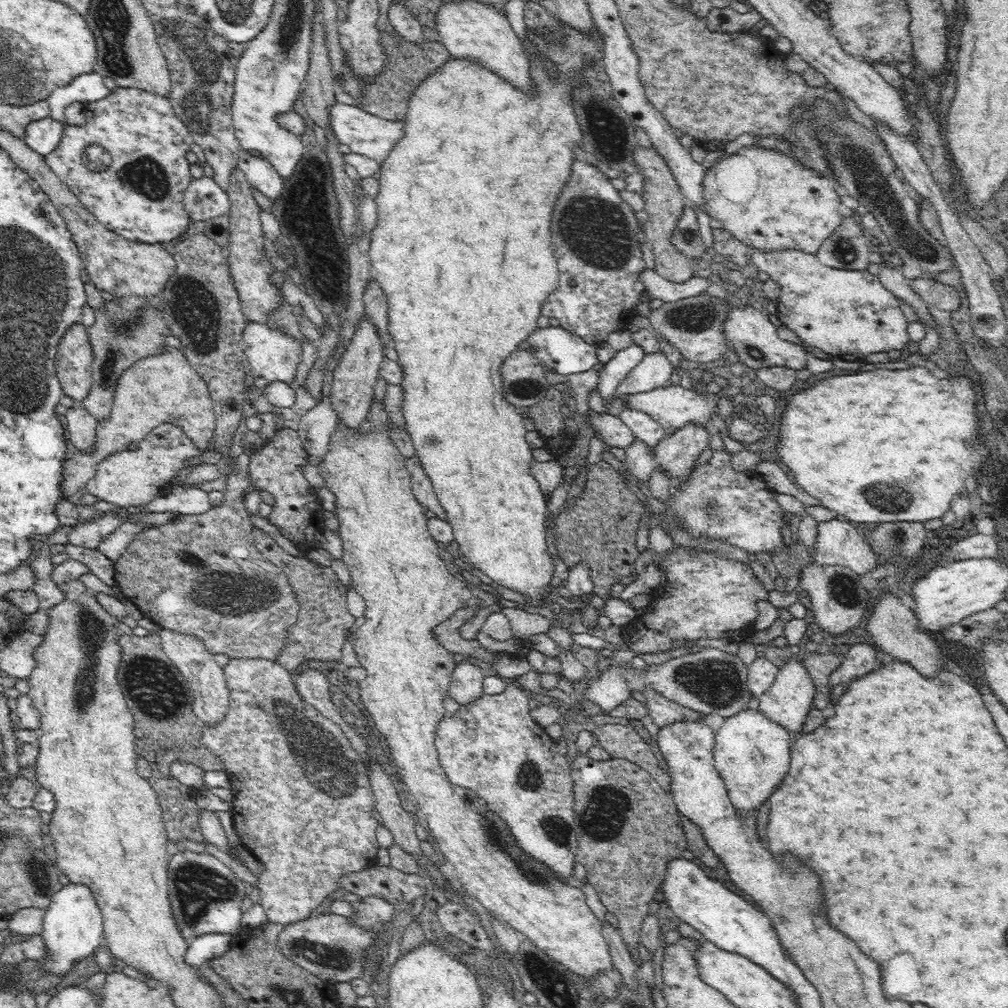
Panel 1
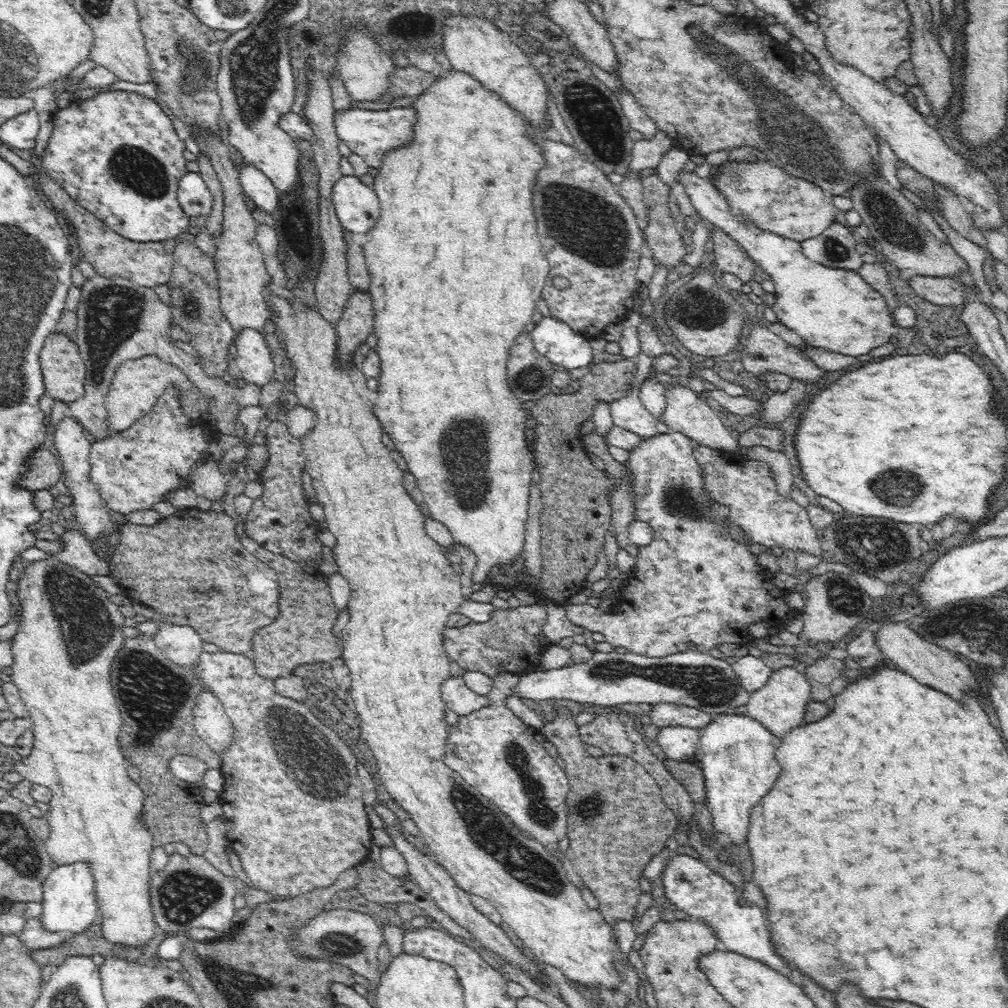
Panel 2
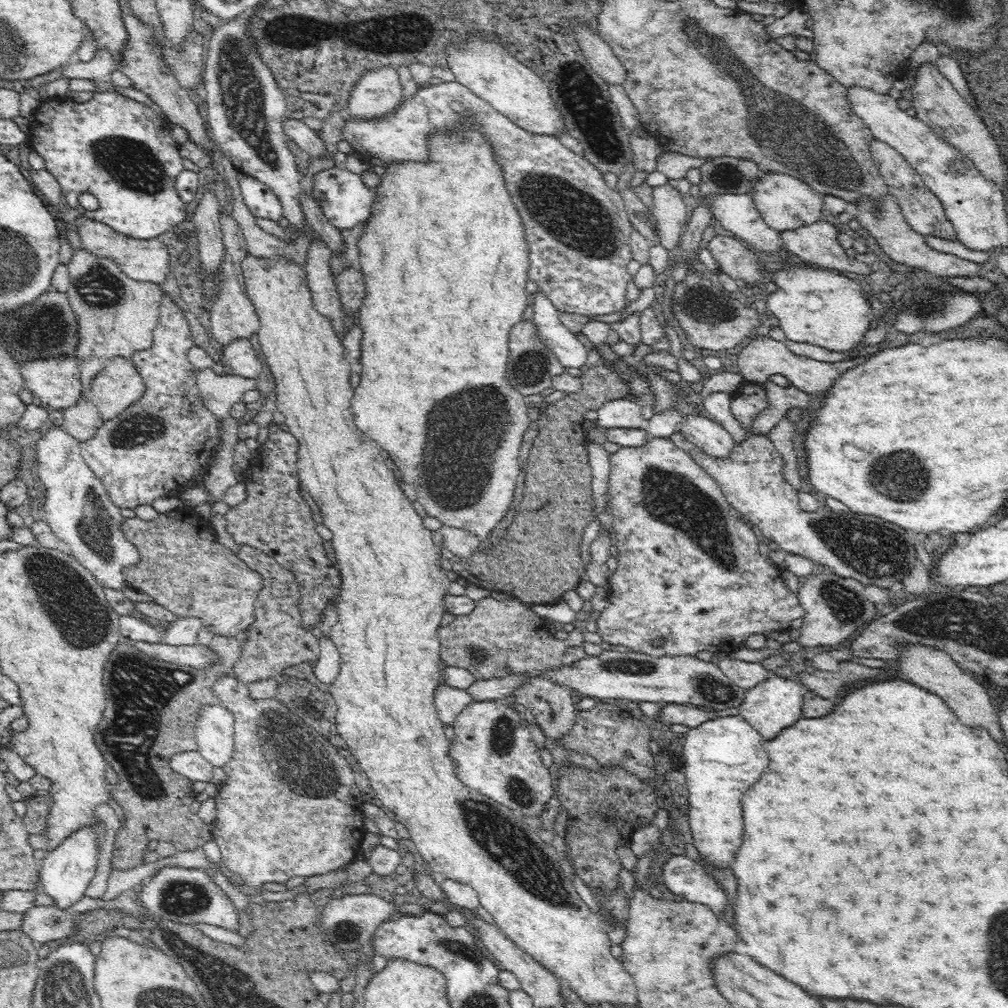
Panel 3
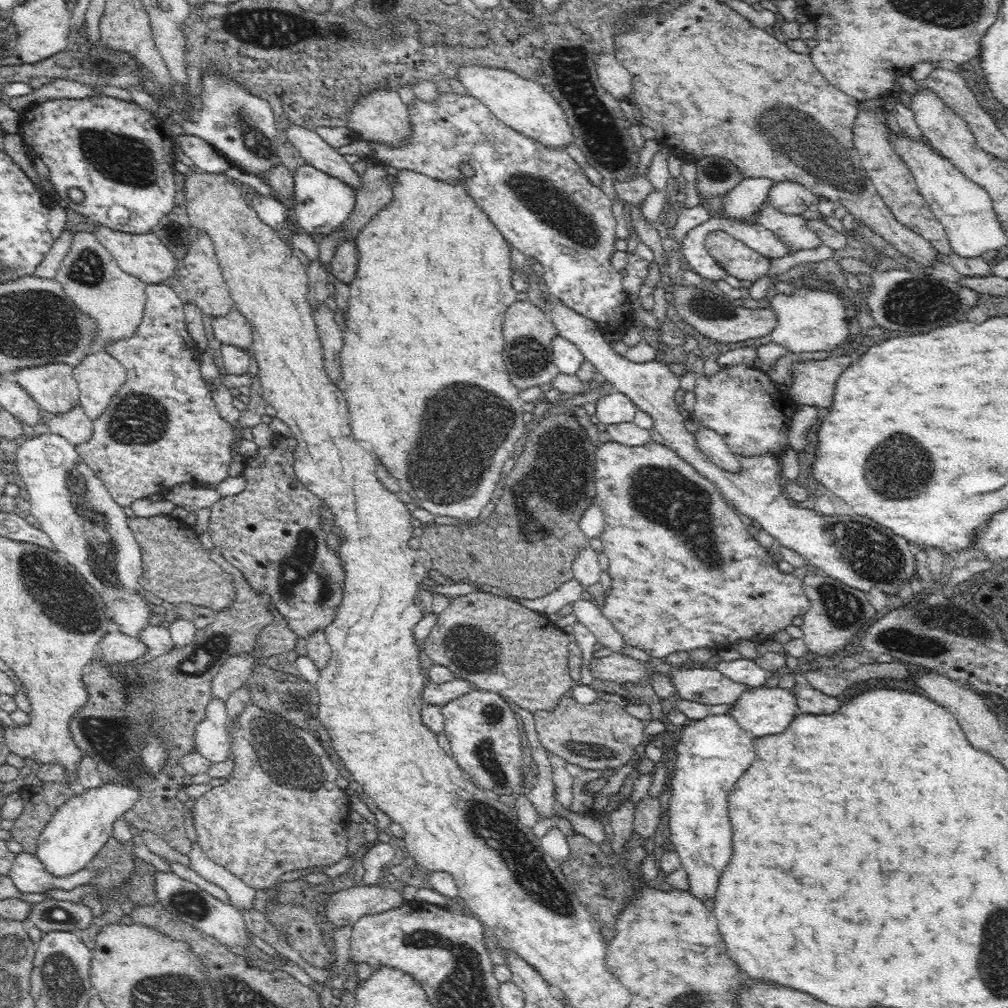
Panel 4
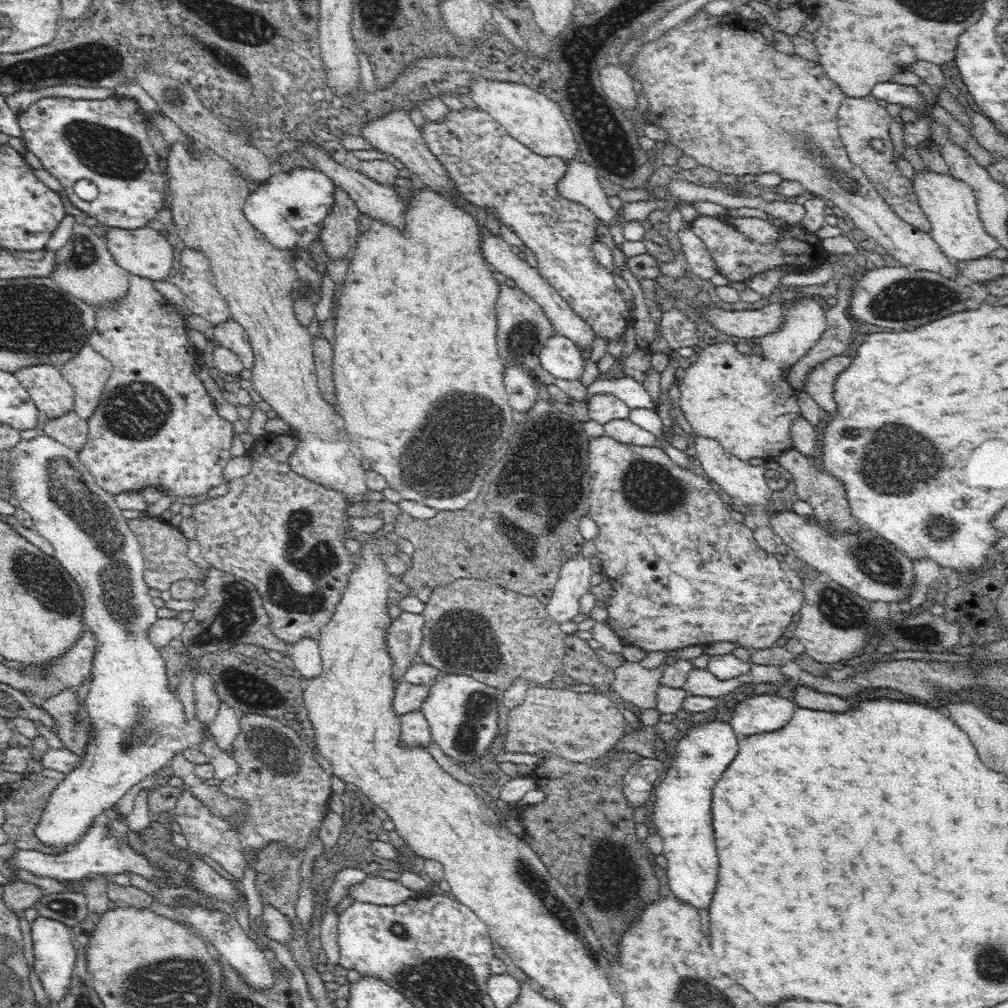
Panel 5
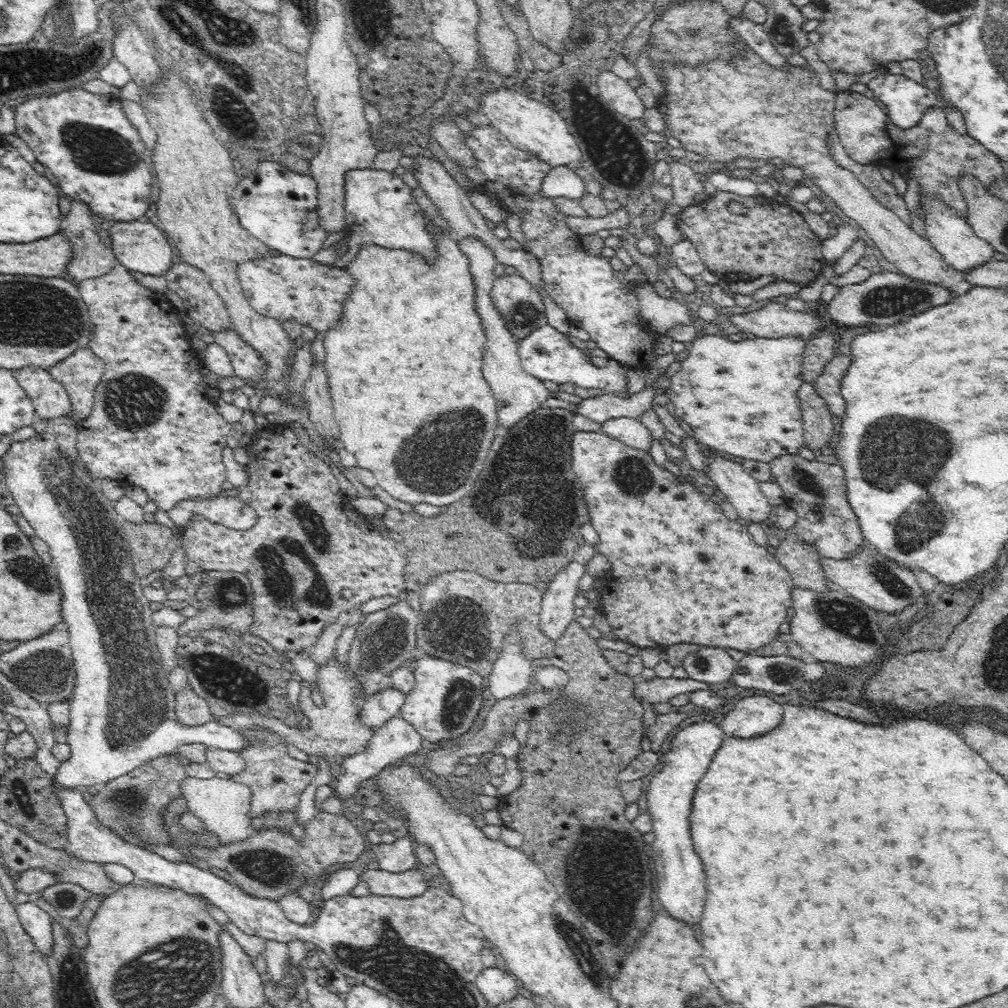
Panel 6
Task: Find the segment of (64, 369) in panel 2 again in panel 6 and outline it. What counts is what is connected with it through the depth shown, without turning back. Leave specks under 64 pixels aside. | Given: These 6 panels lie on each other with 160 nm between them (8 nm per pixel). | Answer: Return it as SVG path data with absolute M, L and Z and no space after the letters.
M27 366L16 369L13 375L33 402L38 416L54 419L71 413L69 394L57 380L54 380L49 369Z

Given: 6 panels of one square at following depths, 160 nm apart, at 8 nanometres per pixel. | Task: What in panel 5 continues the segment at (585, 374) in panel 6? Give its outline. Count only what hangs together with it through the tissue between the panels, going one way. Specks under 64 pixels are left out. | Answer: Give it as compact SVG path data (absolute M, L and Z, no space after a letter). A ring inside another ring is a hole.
M555 333L543 343L538 361L555 378L576 380L584 372L580 348L564 335ZM599 377L589 387L592 394L604 394L609 392L617 396L632 408L652 409L652 399L644 386L632 378L616 377L613 380L602 380Z

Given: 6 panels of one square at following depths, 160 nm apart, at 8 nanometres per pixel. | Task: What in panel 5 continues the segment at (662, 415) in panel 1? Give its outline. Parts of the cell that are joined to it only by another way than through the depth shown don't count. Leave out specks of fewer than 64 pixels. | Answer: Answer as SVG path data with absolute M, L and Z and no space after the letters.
M697 437L694 445L698 452L697 457L703 466L704 471L708 475L708 479L718 484L721 493L729 501L736 501L740 504L748 506L758 506L760 504L769 506L770 494L772 489L768 487L768 469L776 468L774 463L748 462L739 460L732 454L728 453L720 443L714 439L706 437Z

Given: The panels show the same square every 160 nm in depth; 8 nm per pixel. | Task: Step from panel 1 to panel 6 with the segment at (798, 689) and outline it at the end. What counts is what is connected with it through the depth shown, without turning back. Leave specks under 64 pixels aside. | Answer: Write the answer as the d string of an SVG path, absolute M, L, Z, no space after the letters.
M753 695L730 706L719 723L728 737L752 738L780 726L783 705L771 697Z

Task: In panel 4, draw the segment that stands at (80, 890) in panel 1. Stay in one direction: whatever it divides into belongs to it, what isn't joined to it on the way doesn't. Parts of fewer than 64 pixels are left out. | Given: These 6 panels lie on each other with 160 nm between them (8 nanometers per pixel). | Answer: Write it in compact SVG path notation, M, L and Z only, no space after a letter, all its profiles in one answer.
M104 784L100 790L88 789L82 796L74 796L64 806L60 806L52 822L44 828L40 838L36 838L36 855L46 873L54 877L69 877L82 869L90 868L89 864L95 854L112 837L114 822L125 818L126 812L132 809L139 798L140 792L132 786Z

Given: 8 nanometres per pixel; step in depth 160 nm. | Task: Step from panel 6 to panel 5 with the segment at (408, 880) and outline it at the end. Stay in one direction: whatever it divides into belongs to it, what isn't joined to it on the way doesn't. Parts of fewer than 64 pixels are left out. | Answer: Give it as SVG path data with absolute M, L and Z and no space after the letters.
M369 875L362 882L350 886L346 894L353 898L354 902L374 903L378 906L396 906L398 903L418 897L400 881L376 875Z

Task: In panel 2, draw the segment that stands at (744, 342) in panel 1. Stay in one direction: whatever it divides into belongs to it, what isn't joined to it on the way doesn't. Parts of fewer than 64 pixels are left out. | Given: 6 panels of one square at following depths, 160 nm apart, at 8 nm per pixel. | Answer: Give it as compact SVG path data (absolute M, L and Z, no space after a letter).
M753 324L748 332L747 340L740 348L740 364L743 365L748 372L759 376L762 372L773 370L796 378L796 380L804 380L804 382L816 382L825 371L818 368L814 361L798 348L786 343L781 337L772 333L768 327L764 325Z

